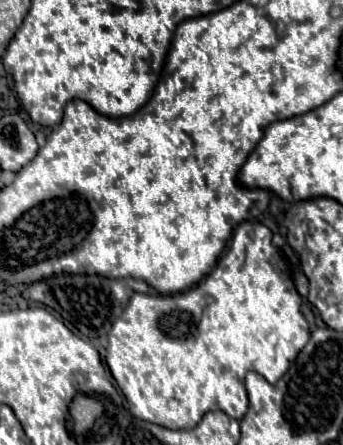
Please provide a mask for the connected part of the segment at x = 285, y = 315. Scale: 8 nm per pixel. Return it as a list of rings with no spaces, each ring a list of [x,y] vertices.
[[[245,221],[235,229],[229,249],[200,285],[183,293],[135,293],[131,297],[125,313],[113,323],[109,333],[107,363],[137,419],[151,421],[167,429],[193,429],[207,411],[215,409],[225,411],[233,419],[243,419],[249,409],[245,373],[257,371],[273,383],[285,375],[307,343],[309,323],[301,313],[301,295],[293,285],[289,267],[281,251],[273,247],[271,235],[273,233],[265,225]]]

